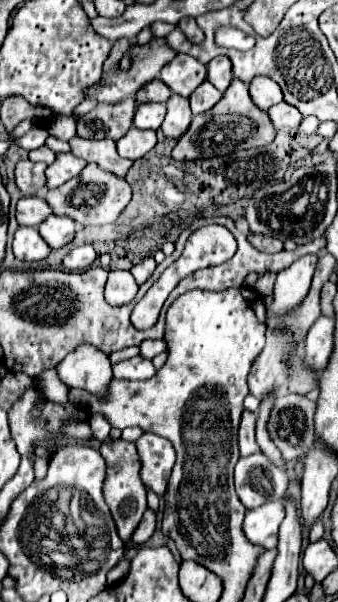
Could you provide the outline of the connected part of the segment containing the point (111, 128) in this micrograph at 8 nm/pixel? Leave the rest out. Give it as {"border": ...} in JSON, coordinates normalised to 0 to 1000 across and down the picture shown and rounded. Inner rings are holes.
{"border":[[[393,163],[346,173],[293,173],[281,183],[228,199],[228,226],[352,233],[393,209],[399,179],[405,173]]]}

